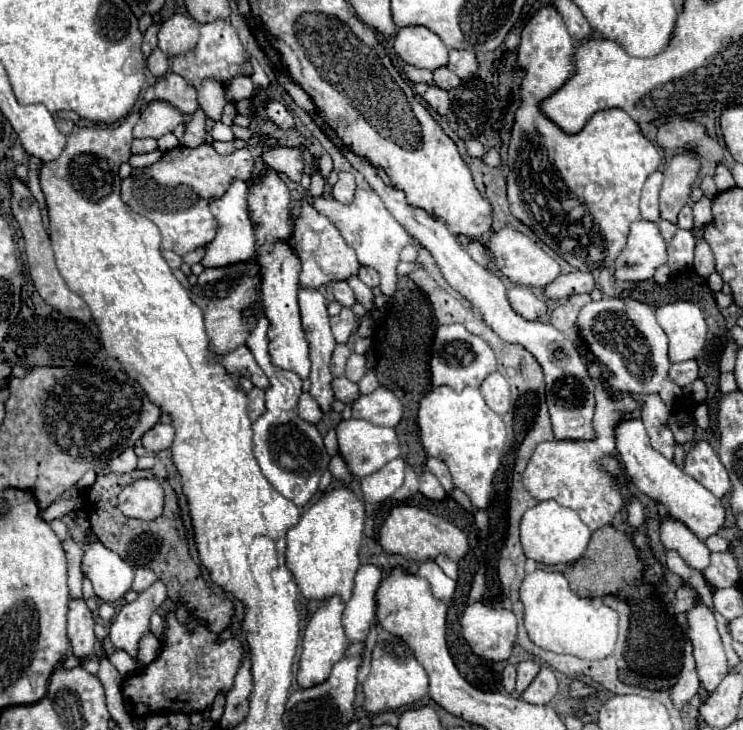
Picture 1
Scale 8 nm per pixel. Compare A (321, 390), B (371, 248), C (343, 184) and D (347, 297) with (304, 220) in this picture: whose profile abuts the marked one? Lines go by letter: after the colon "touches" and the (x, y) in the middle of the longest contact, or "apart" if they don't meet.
A: touches (309, 288)
B: touches (337, 230)
C: apart
D: touches (337, 281)

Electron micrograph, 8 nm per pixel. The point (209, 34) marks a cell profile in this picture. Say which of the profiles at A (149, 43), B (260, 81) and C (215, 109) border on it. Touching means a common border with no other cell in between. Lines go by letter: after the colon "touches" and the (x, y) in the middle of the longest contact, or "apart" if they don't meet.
A: apart
B: touches (251, 65)
C: touches (213, 80)

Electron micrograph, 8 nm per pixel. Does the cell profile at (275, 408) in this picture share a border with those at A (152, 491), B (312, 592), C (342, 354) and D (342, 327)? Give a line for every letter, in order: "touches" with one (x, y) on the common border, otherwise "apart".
A: apart
B: touches (309, 503)
C: apart
D: apart

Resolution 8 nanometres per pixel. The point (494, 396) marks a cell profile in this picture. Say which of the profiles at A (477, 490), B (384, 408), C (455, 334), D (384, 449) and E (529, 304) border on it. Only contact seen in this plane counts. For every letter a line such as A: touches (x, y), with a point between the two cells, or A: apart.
A: touches (487, 403)
B: apart
C: touches (485, 378)
D: apart
E: apart

